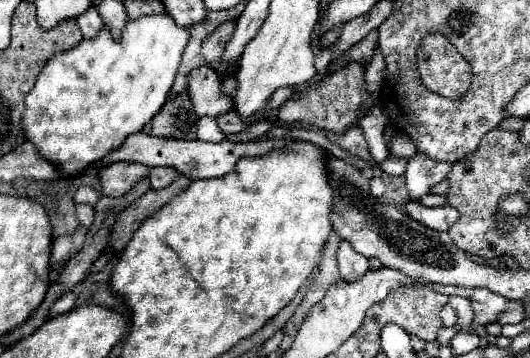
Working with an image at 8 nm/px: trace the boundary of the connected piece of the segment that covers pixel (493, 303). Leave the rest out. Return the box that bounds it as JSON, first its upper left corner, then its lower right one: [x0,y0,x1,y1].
[434,284,510,326]

